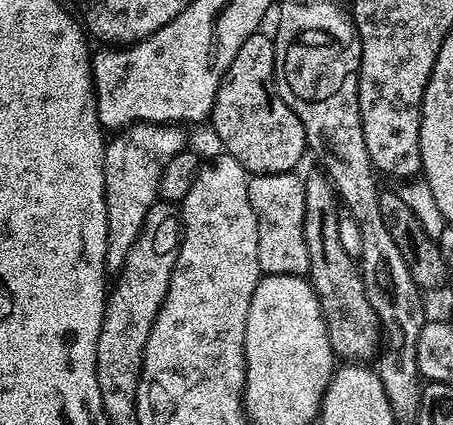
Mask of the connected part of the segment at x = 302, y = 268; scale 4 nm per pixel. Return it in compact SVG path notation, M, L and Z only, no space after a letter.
M297 173L288 174L255 174L248 184L248 200L252 204L252 212L256 212L258 225L258 263L262 274L279 274L280 276L296 276L306 278L310 272L308 260L308 244L304 240L304 181L297 178Z

